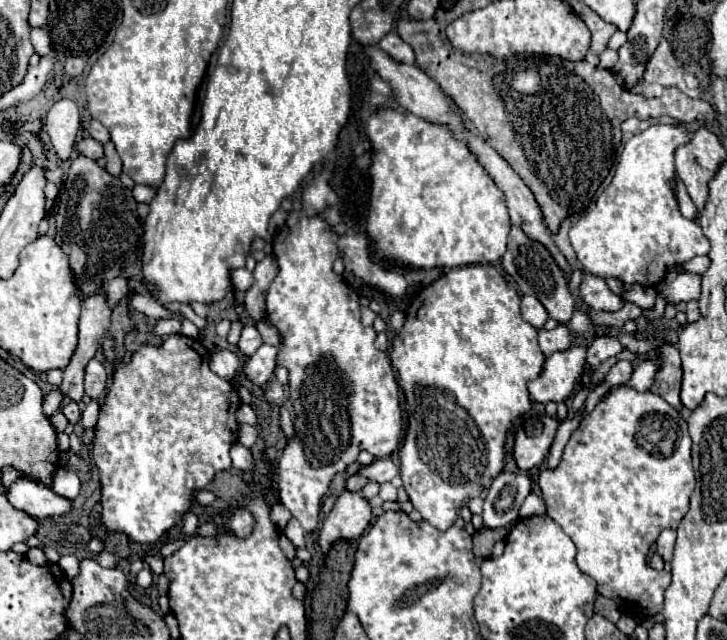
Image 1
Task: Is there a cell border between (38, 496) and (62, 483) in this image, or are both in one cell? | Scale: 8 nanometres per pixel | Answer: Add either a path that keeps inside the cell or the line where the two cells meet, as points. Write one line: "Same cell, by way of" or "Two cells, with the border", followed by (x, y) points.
Two cells, with the border (48, 486), (54, 493), (56, 493), (56, 495), (61, 495), (62, 497), (64, 497), (64, 499), (69, 499), (71, 502)

